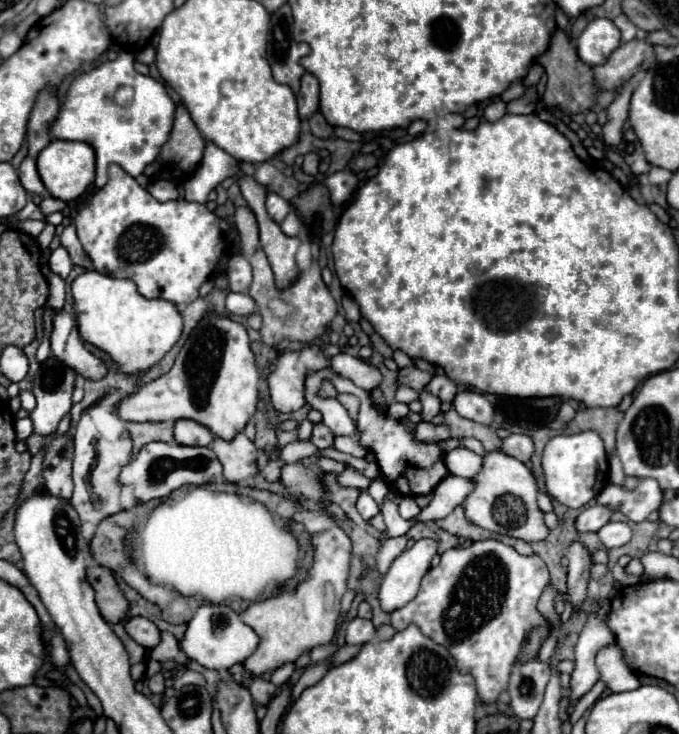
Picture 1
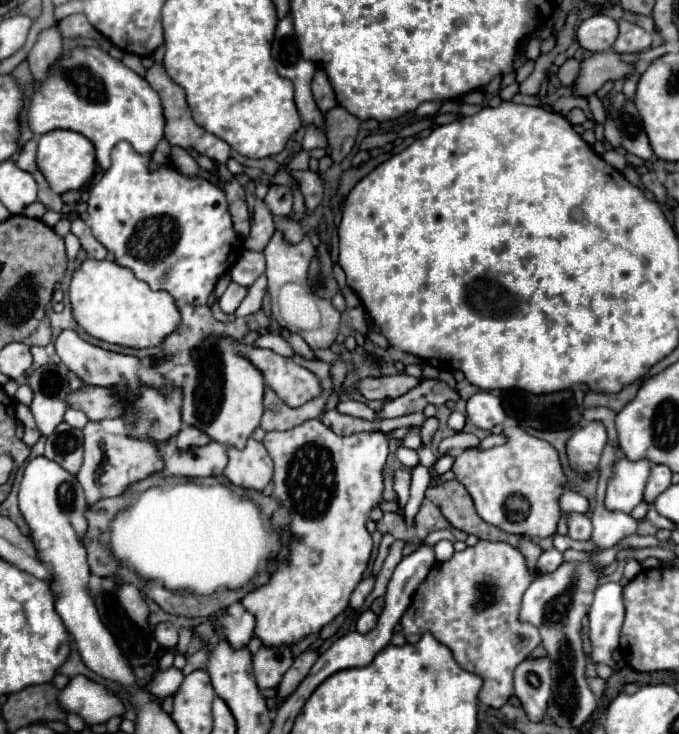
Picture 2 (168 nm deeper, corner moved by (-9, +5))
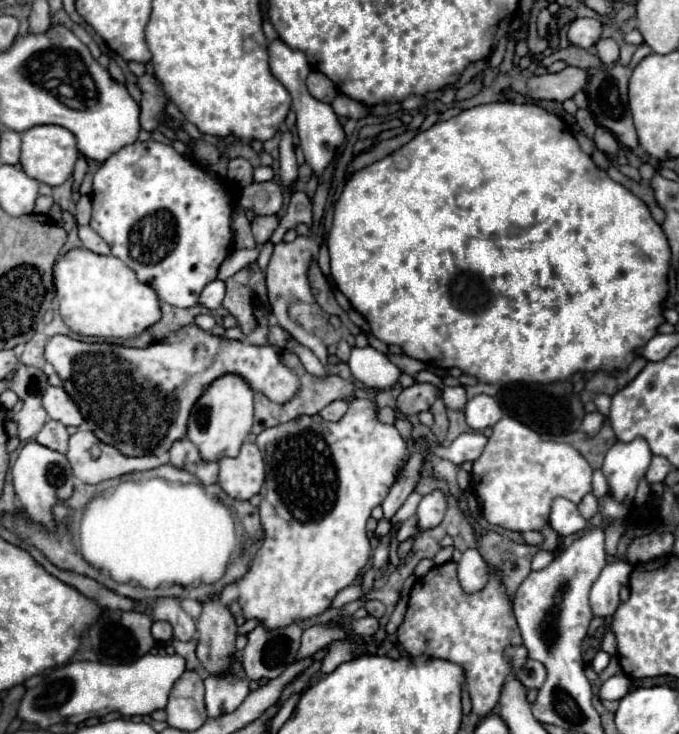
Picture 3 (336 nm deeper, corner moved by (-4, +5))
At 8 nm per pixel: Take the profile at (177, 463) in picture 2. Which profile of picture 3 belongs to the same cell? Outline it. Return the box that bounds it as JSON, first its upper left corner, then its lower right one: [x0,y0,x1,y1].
[195,461,219,485]

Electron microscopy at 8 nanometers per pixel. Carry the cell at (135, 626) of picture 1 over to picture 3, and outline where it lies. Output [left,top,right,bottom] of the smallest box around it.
[153,621,173,641]

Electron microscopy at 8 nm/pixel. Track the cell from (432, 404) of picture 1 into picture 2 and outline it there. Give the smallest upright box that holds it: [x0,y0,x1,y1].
[422,417,438,443]

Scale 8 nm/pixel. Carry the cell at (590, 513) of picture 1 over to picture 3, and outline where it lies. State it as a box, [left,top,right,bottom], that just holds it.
[601,437,651,503]

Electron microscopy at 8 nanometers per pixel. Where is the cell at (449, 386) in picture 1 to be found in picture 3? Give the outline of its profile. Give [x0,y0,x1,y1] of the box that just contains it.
[397,383,437,415]

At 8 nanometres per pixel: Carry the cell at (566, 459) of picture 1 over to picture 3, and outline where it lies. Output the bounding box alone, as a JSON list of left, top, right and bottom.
[583,411,605,435]

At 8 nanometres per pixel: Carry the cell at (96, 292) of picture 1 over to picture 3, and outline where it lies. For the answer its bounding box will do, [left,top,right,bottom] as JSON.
[55,249,161,337]

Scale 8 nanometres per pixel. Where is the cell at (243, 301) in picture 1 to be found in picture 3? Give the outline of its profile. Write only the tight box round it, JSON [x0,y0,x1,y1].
[199,279,225,309]

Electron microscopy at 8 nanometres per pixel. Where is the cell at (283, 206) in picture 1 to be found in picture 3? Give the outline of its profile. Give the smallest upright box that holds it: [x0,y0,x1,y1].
[239,181,283,215]

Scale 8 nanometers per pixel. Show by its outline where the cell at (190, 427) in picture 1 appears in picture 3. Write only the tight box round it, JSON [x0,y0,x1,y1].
[169,439,201,469]

